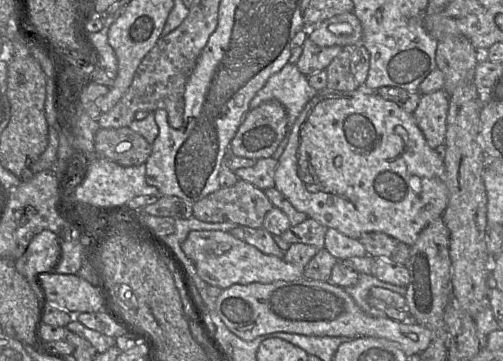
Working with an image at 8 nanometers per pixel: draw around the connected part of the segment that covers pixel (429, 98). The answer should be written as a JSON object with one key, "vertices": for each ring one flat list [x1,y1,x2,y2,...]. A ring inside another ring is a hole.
{"vertices":[[444,89,421,95,413,112,428,145,436,150,442,150,445,143,449,98]]}

